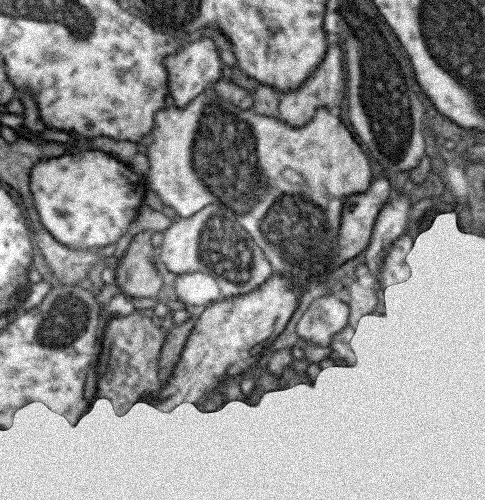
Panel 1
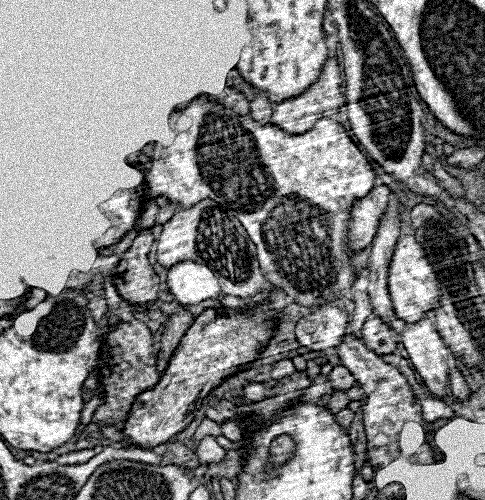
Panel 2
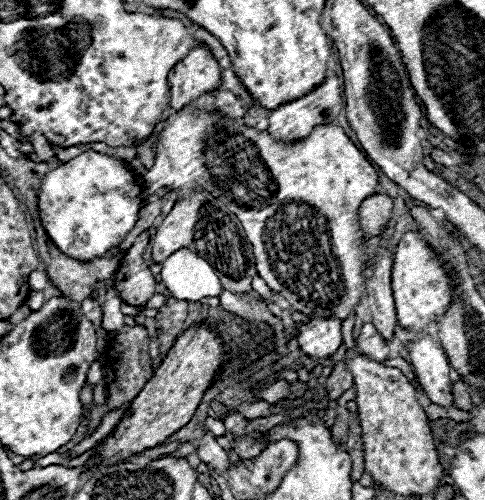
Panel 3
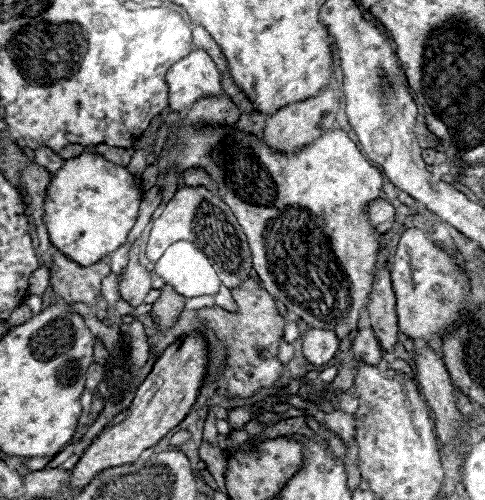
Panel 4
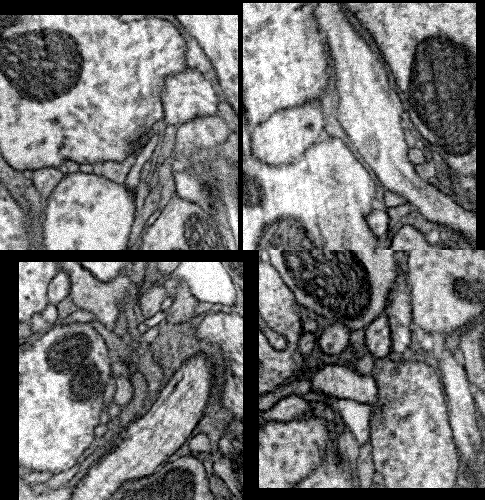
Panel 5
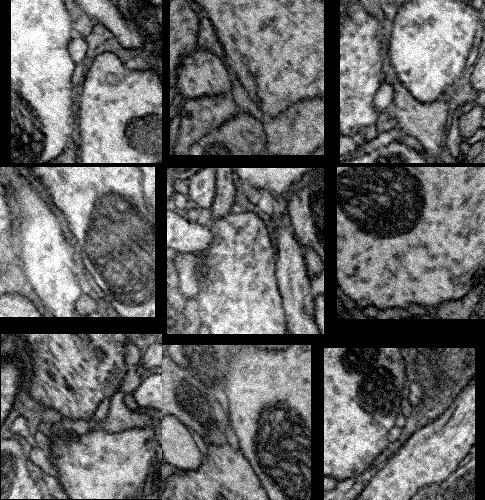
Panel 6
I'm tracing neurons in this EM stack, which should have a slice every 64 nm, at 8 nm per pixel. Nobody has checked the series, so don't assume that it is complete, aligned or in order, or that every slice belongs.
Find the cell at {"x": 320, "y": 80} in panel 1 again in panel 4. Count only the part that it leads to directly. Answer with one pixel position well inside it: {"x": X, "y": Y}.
{"x": 299, "y": 125}

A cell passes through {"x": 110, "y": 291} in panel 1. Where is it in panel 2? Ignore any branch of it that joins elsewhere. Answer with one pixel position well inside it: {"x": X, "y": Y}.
{"x": 97, "y": 305}

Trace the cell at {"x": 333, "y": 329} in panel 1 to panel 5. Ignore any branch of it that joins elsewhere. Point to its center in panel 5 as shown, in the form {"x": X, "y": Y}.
{"x": 333, "y": 341}

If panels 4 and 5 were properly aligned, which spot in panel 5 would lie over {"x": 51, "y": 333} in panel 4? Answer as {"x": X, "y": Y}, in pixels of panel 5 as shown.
{"x": 69, "y": 344}

